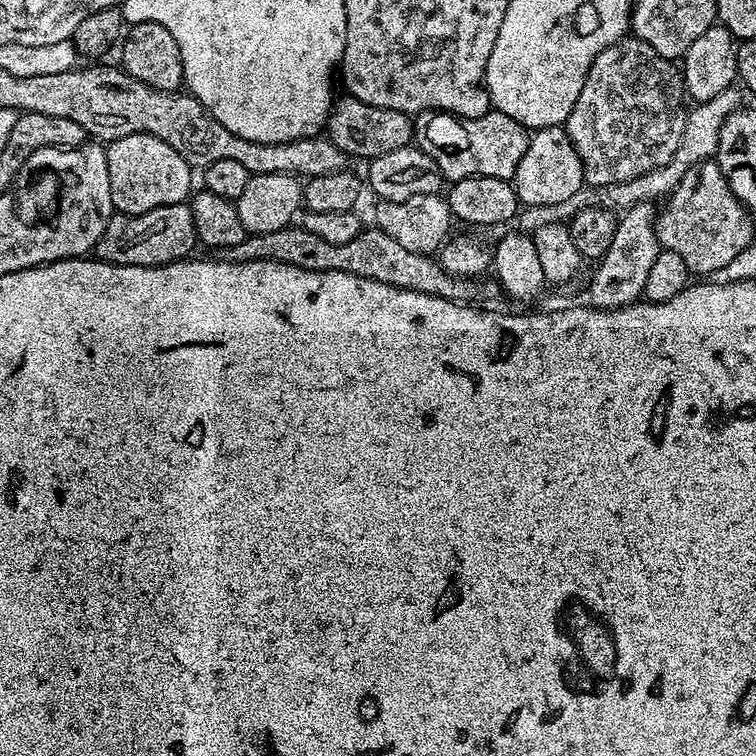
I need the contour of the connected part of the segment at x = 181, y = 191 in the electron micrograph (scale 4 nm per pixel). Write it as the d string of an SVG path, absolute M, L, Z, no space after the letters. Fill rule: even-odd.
M130 134L107 145L110 174L110 198L113 209L125 216L146 214L146 210L158 210L158 206L183 204L193 191L194 169L174 150L166 146L162 138L150 134Z

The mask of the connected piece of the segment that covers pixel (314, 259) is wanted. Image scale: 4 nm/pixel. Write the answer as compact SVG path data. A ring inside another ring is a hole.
M289 226L280 232L271 232L265 236L249 235L236 248L231 249L230 256L233 260L280 260L284 264L293 264L306 270L349 272L362 278L386 282L390 286L418 290L424 294L434 294L457 302L472 302L476 296L475 279L451 276L440 265L439 259L405 250L399 242L390 238L390 234L375 226L365 227L345 244L326 242L326 238L318 238L305 228Z

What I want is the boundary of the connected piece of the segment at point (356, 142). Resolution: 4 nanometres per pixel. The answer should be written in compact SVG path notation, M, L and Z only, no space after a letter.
M347 94L341 97L341 100L339 97L332 101L326 136L334 142L334 146L338 146L338 150L344 152L345 156L349 158L365 156L365 161L371 162L375 156L390 154L390 150L402 150L413 143L413 117L409 113L386 110L382 106L370 106Z

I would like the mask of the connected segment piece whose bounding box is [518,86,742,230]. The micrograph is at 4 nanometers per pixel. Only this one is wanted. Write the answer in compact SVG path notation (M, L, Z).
M736 86L722 90L722 94L714 94L714 98L699 101L695 105L696 109L691 109L688 112L686 130L682 130L682 142L678 146L674 158L670 158L670 162L666 162L666 166L658 166L658 170L650 170L638 178L632 178L630 182L585 187L578 194L574 194L574 198L566 198L566 202L547 204L545 208L525 207L518 216L518 224L521 224L519 227L524 230L535 230L547 224L567 222L571 220L573 214L579 208L592 205L613 210L623 210L641 204L643 200L656 202L667 197L676 189L678 182L682 182L682 174L686 174L686 170L695 168L702 161L711 160L715 157L720 131L726 122L726 118L730 114L734 114L742 106L739 91L741 92L741 89Z

